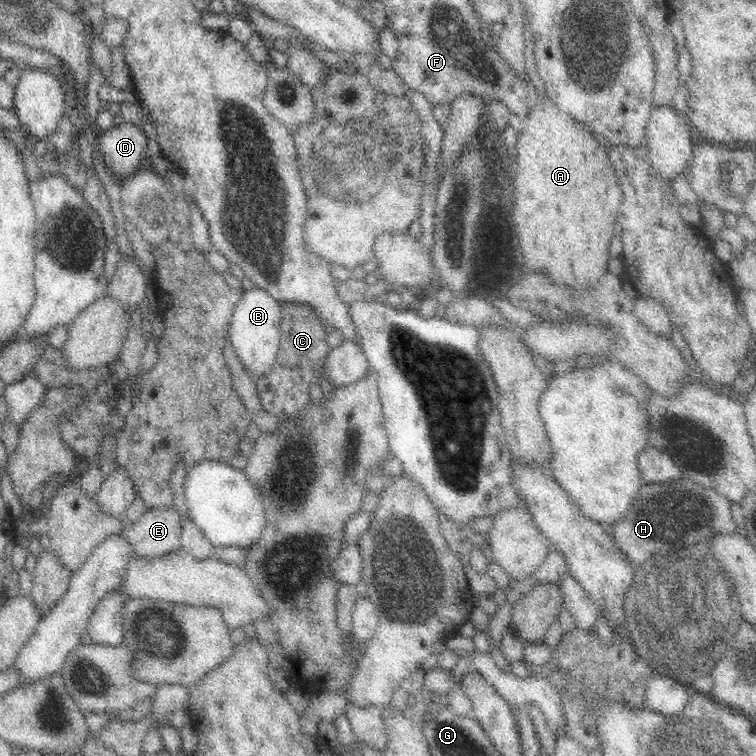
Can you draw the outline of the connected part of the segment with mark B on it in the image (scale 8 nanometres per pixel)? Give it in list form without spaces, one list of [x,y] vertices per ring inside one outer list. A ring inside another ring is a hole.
[[[256,287],[244,292],[233,311],[228,328],[229,342],[234,348],[234,353],[240,359],[246,374],[254,383],[268,378],[272,368],[279,360],[281,316],[281,305],[274,301],[268,293]]]

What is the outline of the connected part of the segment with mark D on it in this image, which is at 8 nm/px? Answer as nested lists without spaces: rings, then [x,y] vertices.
[[[122,122],[97,138],[105,166],[121,177],[134,175],[138,165],[148,161],[147,137],[139,124]]]

